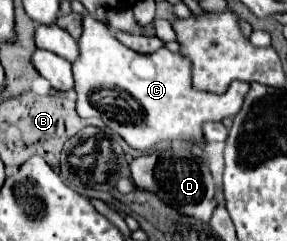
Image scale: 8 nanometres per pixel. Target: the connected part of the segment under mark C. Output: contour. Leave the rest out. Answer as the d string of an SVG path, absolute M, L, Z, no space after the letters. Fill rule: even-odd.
M93 16L83 18L83 34L79 38L79 58L73 62L73 78L77 92L77 114L81 118L101 118L111 130L115 130L131 148L149 150L161 140L185 140L189 144L203 142L203 122L207 120L223 120L227 116L235 116L243 106L243 98L249 92L247 82L235 80L227 94L209 94L199 92L191 86L191 62L181 54L169 52L167 48L159 48L153 54L139 54L123 46L115 40L109 28L95 20ZM129 98L135 102L135 110L129 110Z

